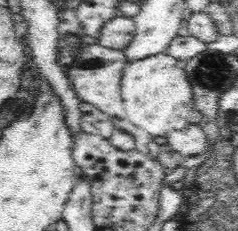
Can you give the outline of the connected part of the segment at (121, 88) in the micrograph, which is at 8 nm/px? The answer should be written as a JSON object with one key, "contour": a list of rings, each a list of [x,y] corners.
{"contour":[[[161,52],[127,63],[118,74],[117,89],[123,98],[123,116],[137,129],[147,131],[153,137],[163,136],[167,129],[179,129],[188,124],[192,111],[191,90],[177,62]]]}

